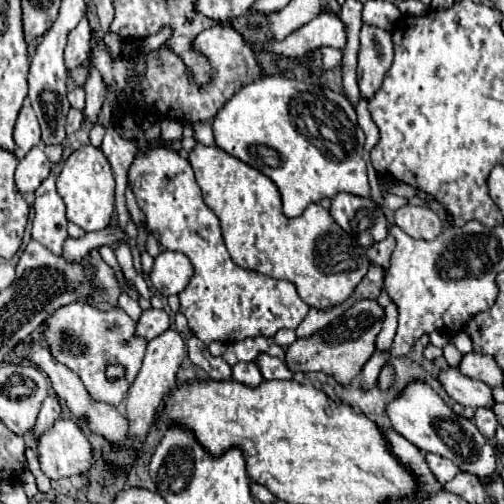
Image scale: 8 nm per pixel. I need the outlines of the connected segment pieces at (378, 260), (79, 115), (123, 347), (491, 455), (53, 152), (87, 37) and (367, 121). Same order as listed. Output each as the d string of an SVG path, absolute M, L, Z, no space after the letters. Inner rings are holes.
M387 235L383 241L375 243L375 245L367 251L367 257L369 257L371 263L381 265L383 269L387 269L387 267L389 267L389 257L391 257L393 249L395 249L395 239L393 239L391 235Z
M69 111L67 115L67 135L75 133L85 123L85 111Z
M71 303L57 309L47 319L47 345L57 361L61 361L81 377L93 399L105 401L109 405L117 405L129 391L129 385L139 373L147 347L145 339L135 337L135 321L123 309L115 307L101 311L89 303ZM109 363L123 365L125 377L111 383L105 377L105 367Z
M415 381L407 385L407 389L387 405L387 415L391 419L391 427L417 445L425 453L437 453L441 457L451 459L459 471L477 475L481 483L489 483L493 475L497 475L497 455L491 441L487 441L473 421L455 415L443 399L423 381Z
M49 145L45 147L45 155L53 163L49 177L35 189L35 219L33 219L33 239L47 247L51 253L61 255L63 241L67 239L67 217L65 203L57 193L55 179L59 175L61 147Z
M83 17L79 25L69 31L67 45L65 45L65 65L67 69L79 67L89 57L89 43L91 43L91 27L89 21Z
M363 97L361 101L359 101L359 105L357 105L357 117L359 117L359 127L365 131L365 135L367 135L367 143L365 143L365 149L367 151L371 151L373 149L373 145L377 143L377 135L379 135L379 129L377 129L377 125L371 121L371 117L369 117L369 111L367 111L367 99Z

